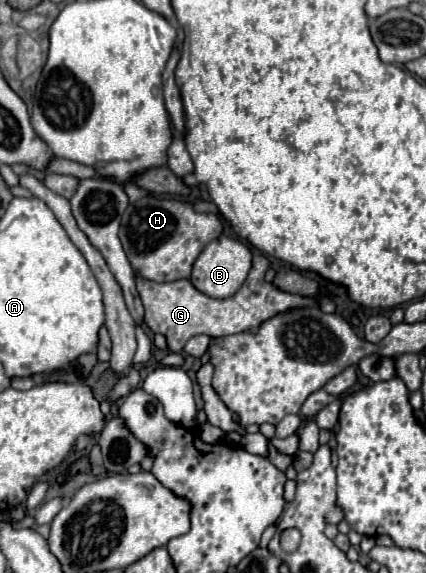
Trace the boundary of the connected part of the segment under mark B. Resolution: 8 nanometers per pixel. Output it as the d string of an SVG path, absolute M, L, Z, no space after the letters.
M219 235L217 239L213 239L197 257L197 261L193 263L193 271L189 281L205 295L215 297L215 299L225 299L231 297L245 281L247 273L251 267L251 251L245 243L231 239L227 235Z

